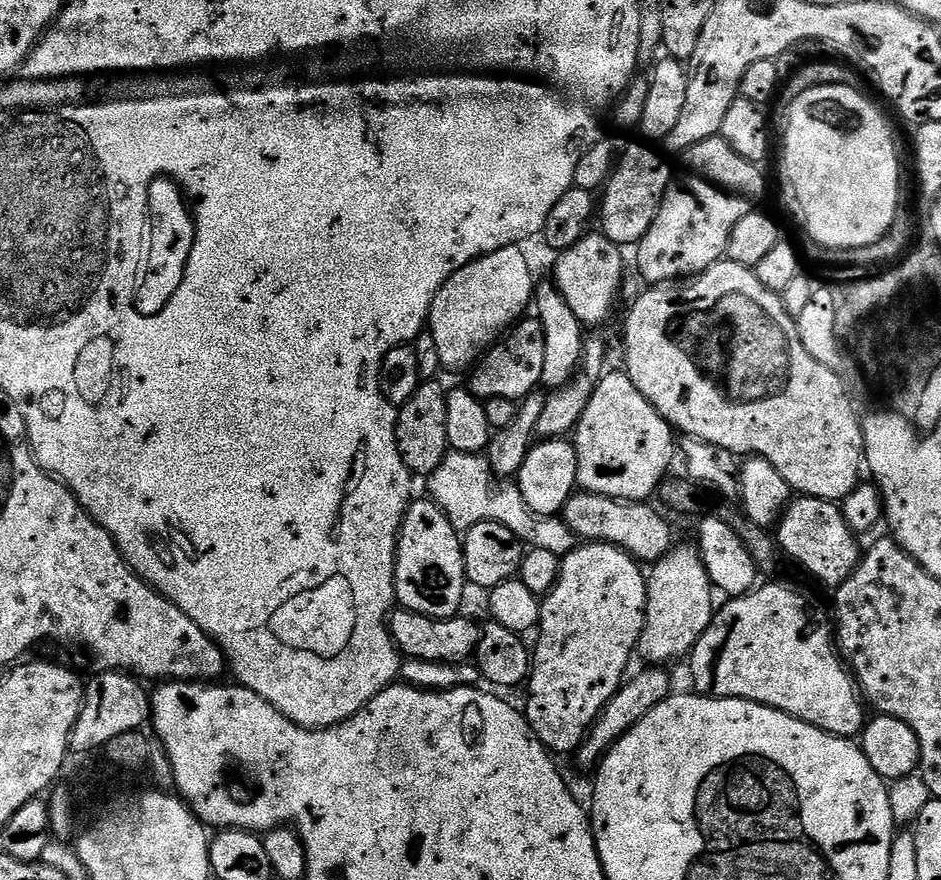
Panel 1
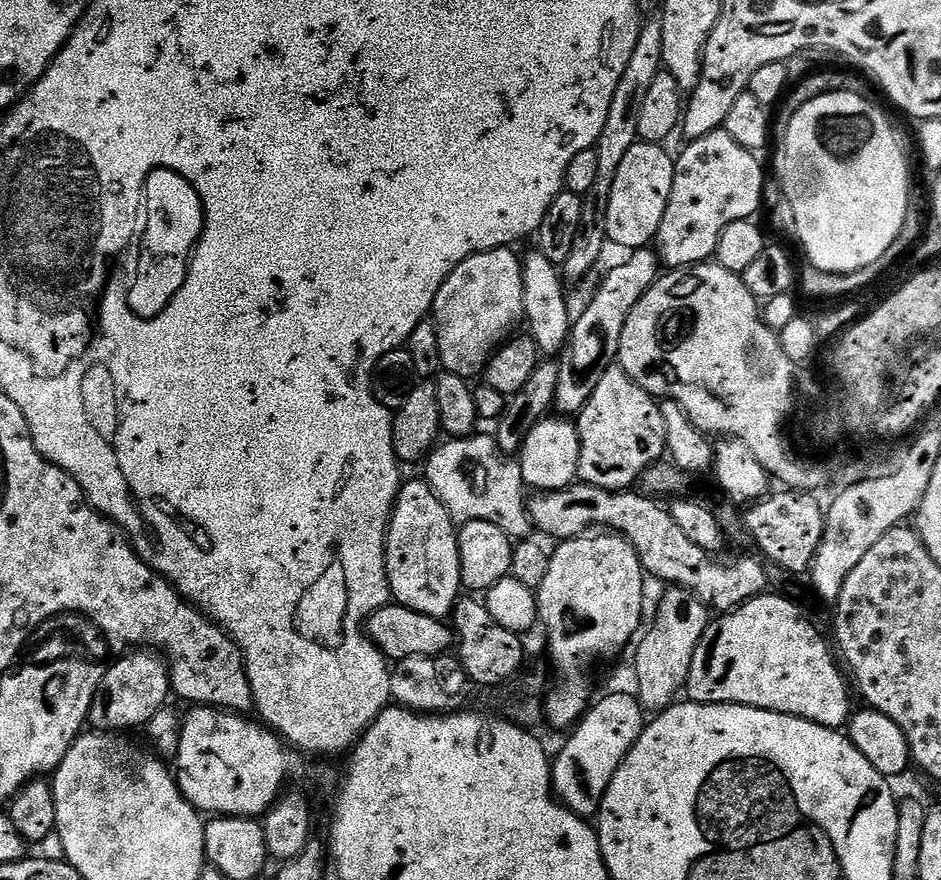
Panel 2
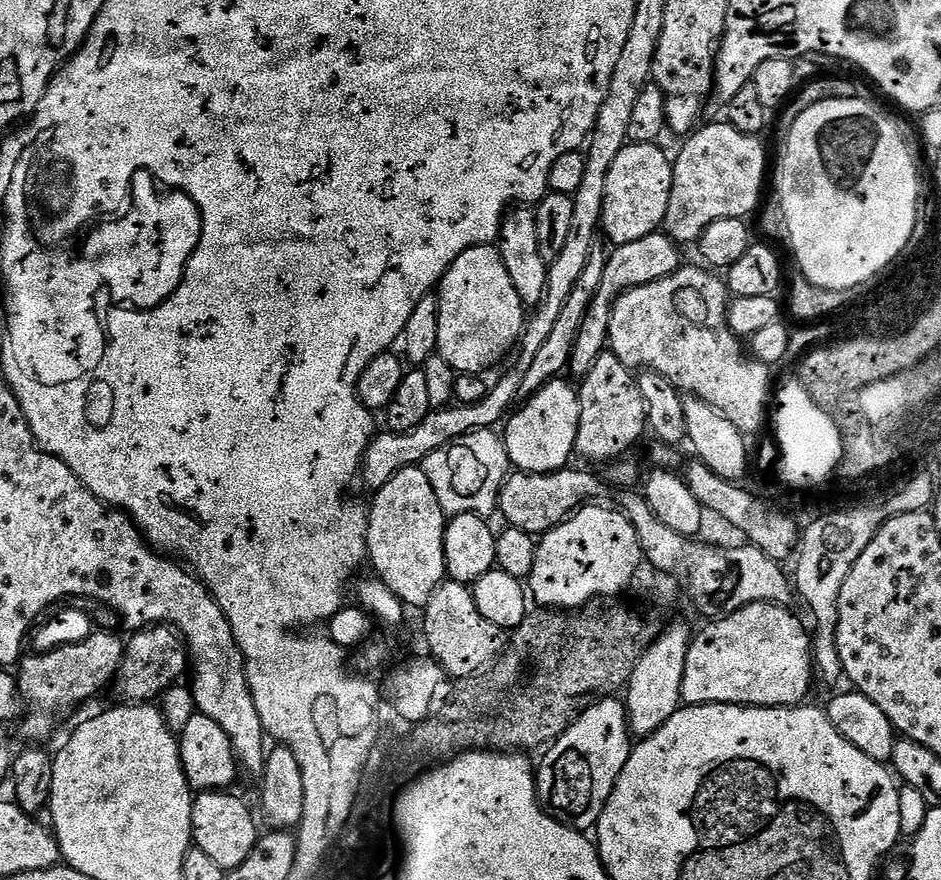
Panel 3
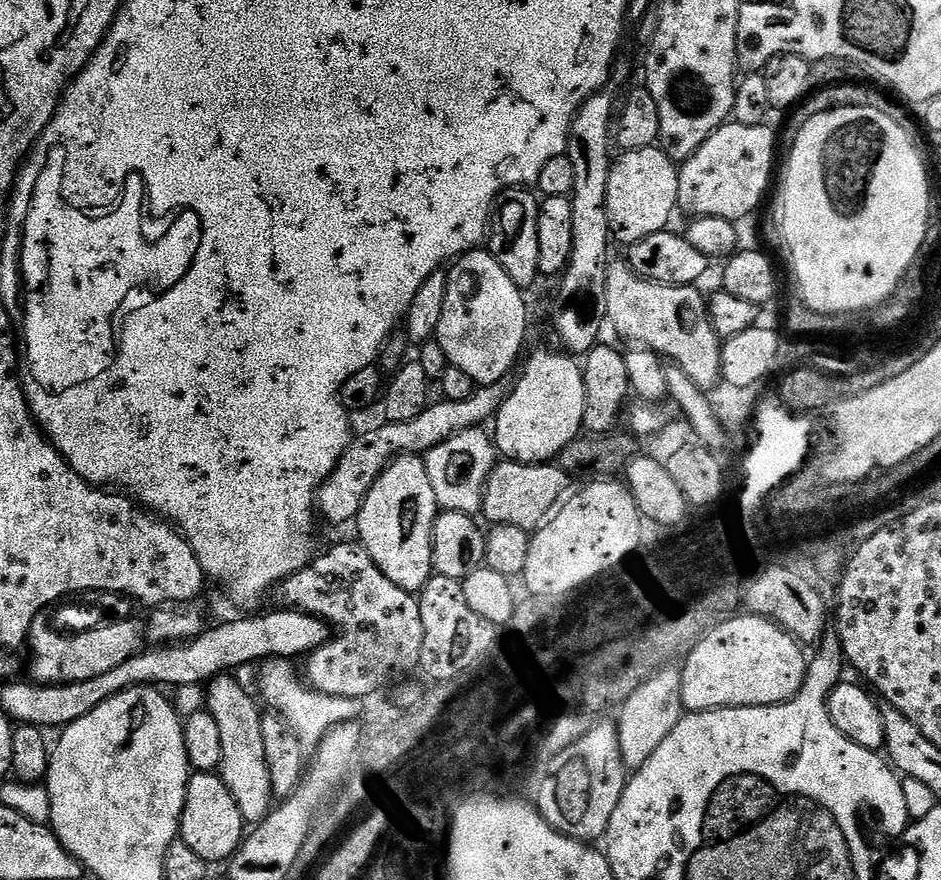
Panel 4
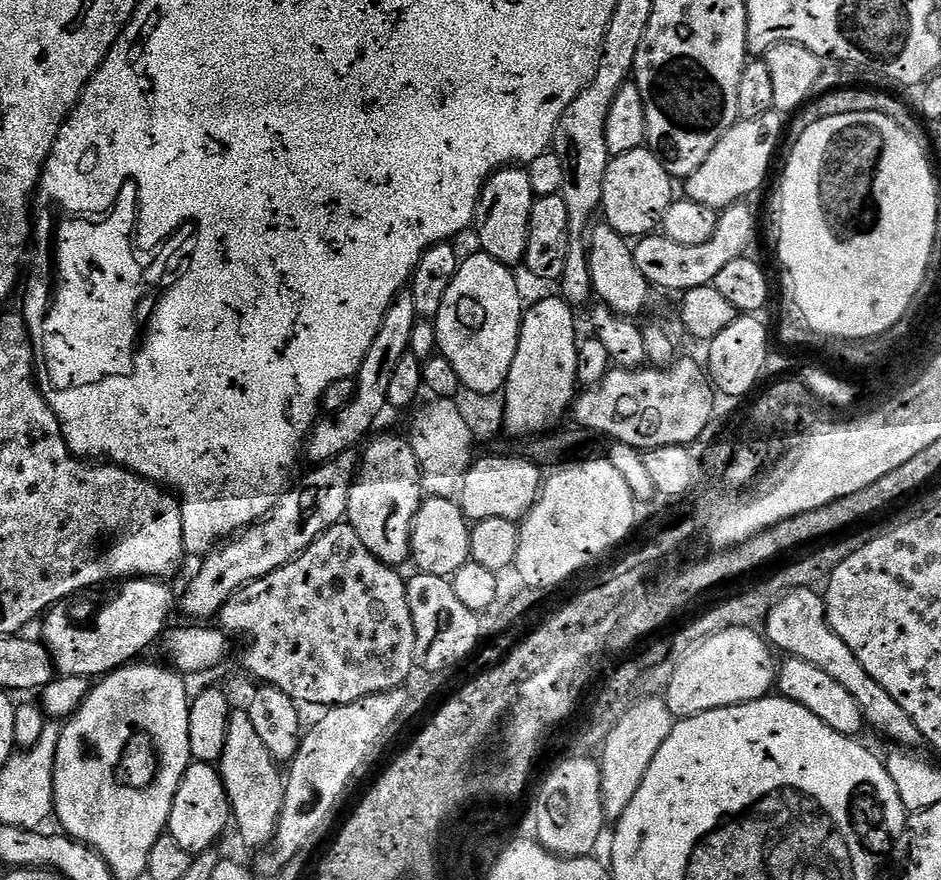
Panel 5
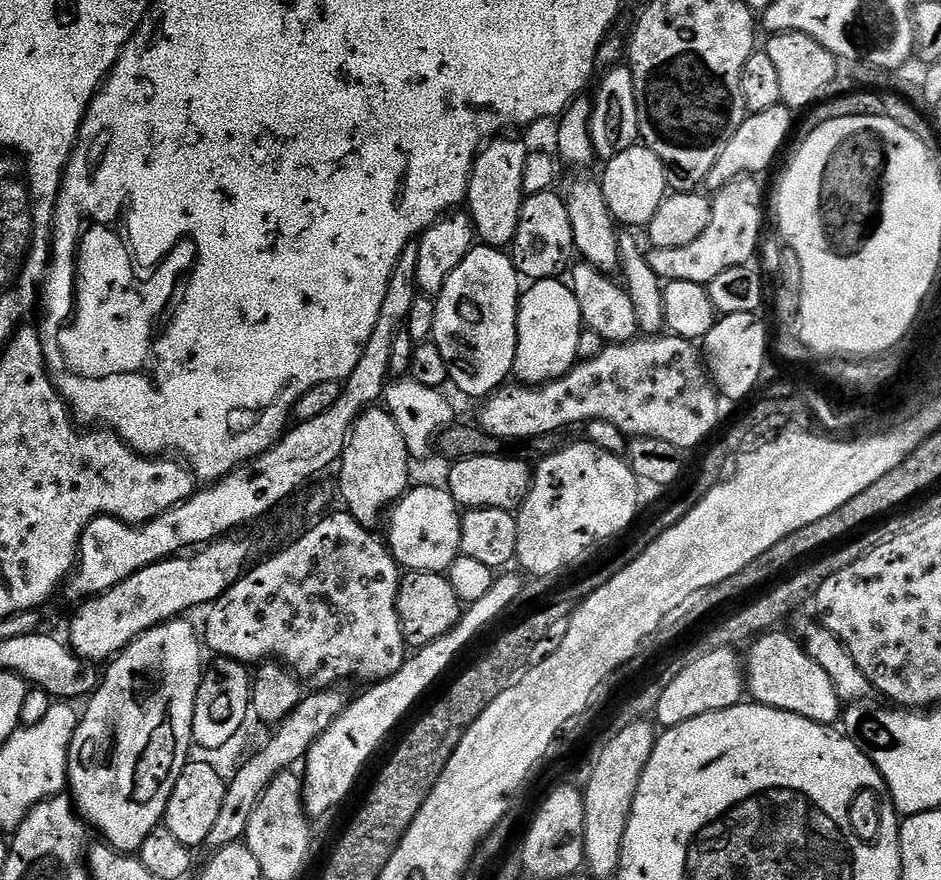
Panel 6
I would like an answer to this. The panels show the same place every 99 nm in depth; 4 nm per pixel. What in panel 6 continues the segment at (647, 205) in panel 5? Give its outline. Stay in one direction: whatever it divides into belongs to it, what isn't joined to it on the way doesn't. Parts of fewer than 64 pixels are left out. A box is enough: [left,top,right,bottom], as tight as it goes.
[599,146,670,230]

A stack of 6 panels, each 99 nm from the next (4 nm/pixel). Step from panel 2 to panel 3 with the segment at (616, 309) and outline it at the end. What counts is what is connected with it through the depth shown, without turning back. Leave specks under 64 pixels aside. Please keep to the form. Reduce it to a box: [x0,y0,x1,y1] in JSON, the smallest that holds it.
[568,230,682,378]

